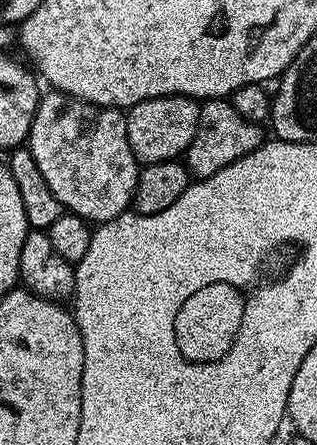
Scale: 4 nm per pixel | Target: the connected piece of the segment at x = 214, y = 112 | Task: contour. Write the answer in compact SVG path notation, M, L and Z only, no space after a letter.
M212 98L202 101L199 106L197 134L193 134L193 142L189 142L185 153L188 173L204 180L217 174L217 170L225 170L225 166L237 162L237 158L245 158L245 154L257 150L264 143L263 131L260 125L241 118L241 114L233 110L230 99Z

